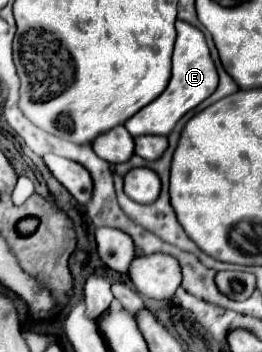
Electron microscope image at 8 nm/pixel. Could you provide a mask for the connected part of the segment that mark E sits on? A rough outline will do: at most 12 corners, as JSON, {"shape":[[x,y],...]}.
{"shape":[[176,21],[172,79],[126,121],[132,137],[170,133],[218,85],[204,35]]}

